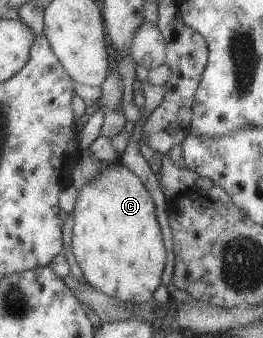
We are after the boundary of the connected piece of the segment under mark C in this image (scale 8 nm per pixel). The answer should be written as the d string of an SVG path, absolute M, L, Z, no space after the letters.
M121 162L118 165L110 164L93 182L87 183L84 189L79 191L72 214L73 252L86 283L95 290L130 305L142 306L150 303L154 292L162 285L167 258L154 200L140 178Z

